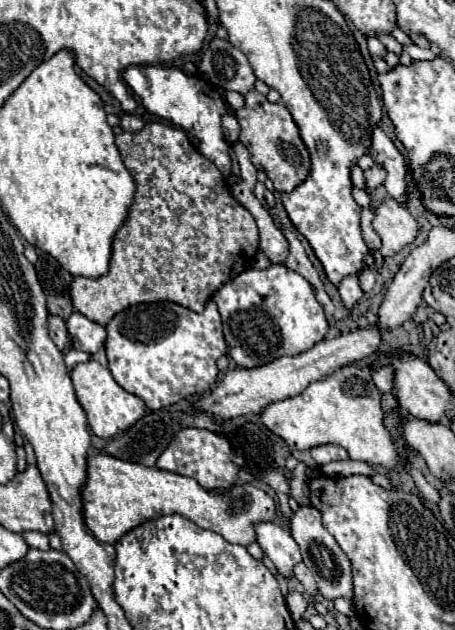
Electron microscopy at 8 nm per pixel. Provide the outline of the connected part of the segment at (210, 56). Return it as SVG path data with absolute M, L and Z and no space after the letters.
M211 40L203 50L199 74L223 90L247 94L255 86L255 74L247 56L229 40Z

